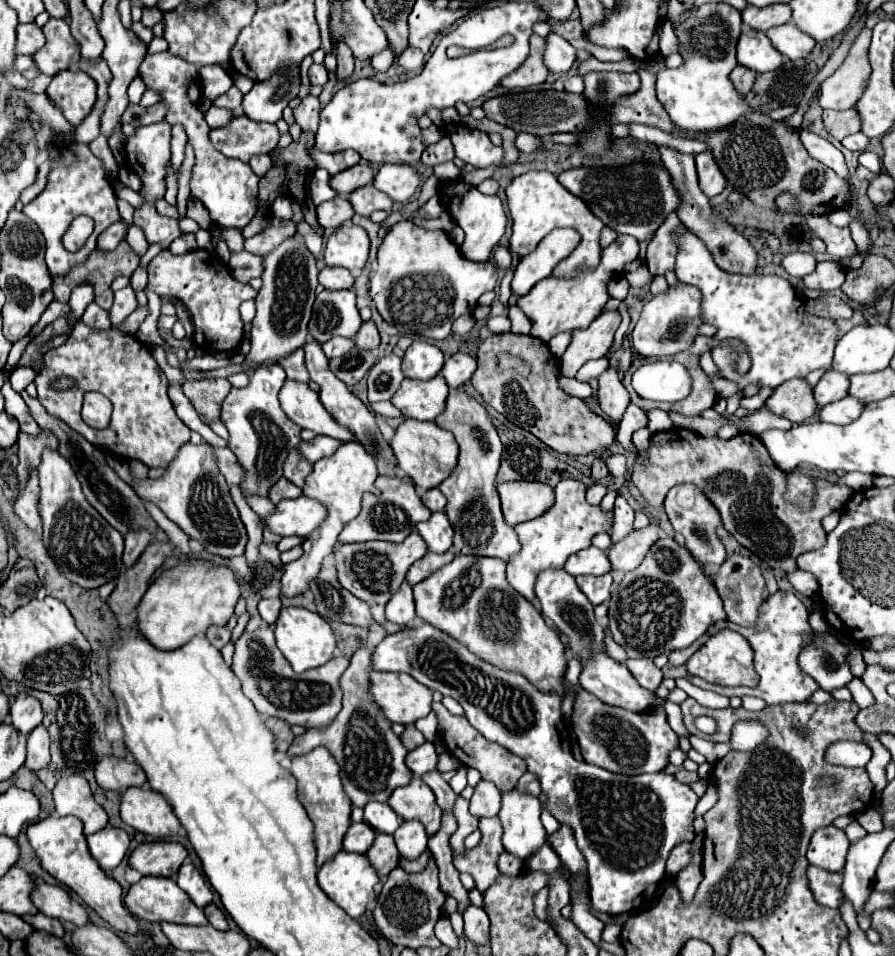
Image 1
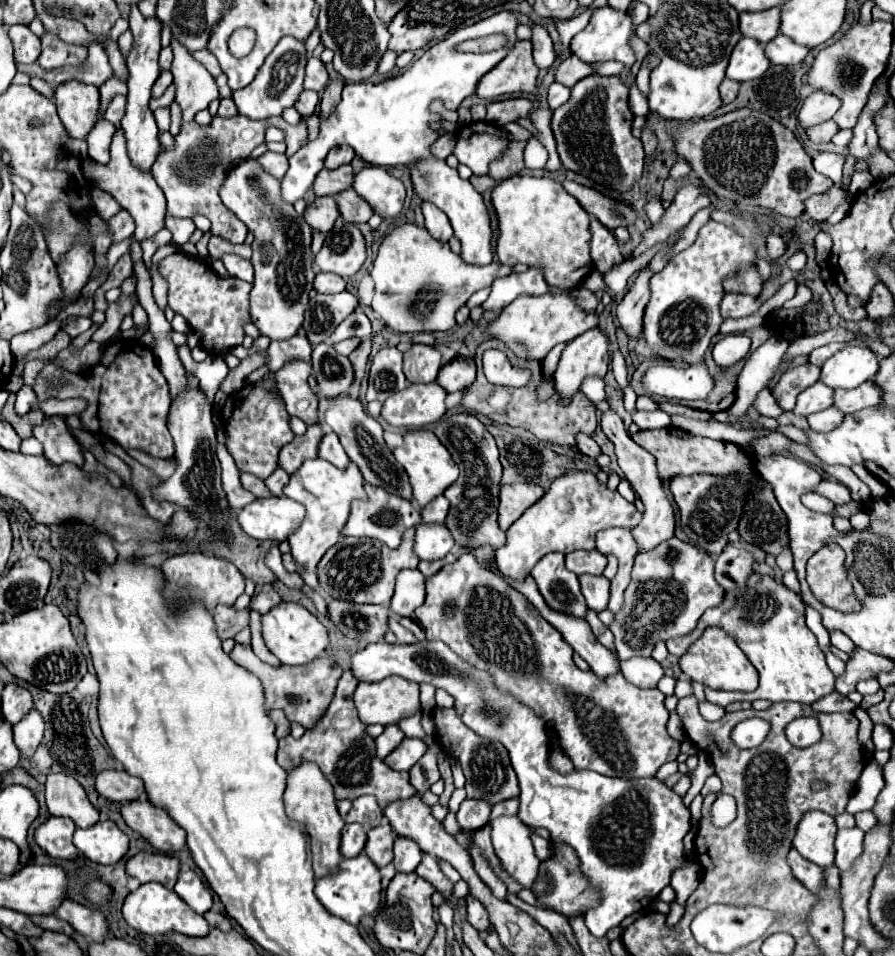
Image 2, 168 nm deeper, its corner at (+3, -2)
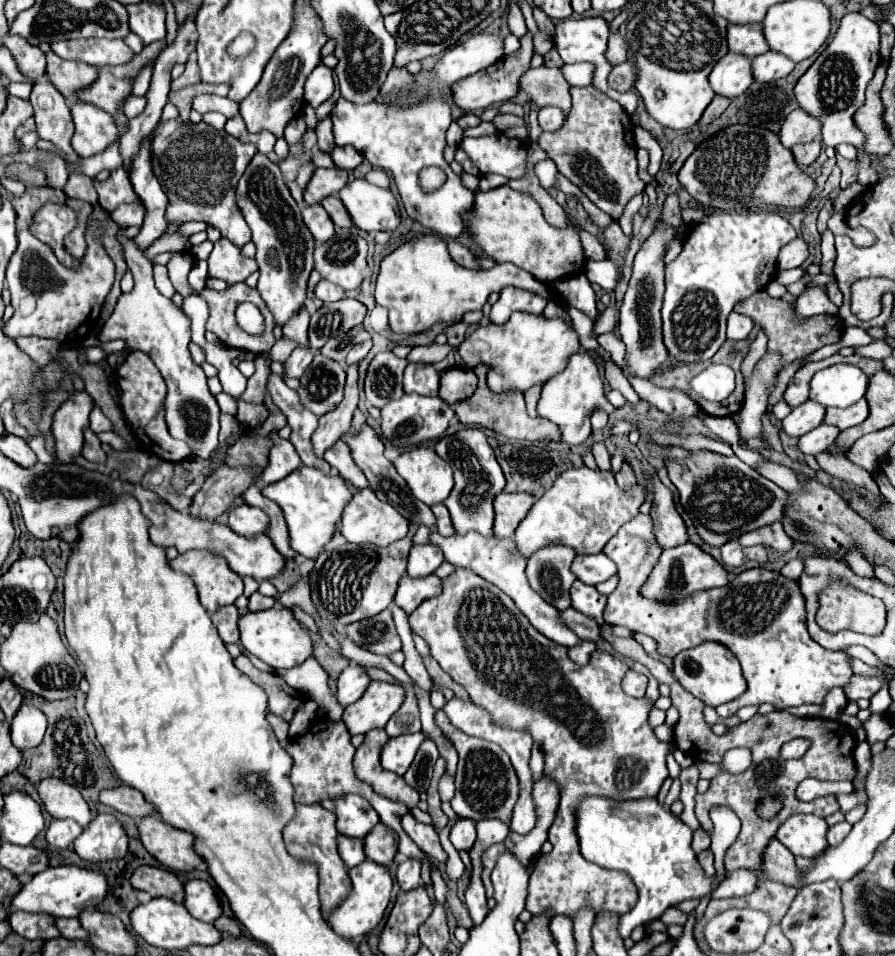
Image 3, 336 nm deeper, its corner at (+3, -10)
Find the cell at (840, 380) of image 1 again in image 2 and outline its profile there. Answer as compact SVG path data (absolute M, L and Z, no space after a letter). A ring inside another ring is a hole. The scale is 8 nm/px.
M820 380L816 384L812 384L810 388L806 388L800 396L798 396L798 404L794 408L794 414L800 416L808 416L820 410L826 410L834 404L834 390L826 388L826 384L822 384Z

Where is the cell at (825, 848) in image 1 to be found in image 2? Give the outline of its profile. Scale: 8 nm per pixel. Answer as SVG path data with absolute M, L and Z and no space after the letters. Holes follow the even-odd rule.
M806 812L798 824L794 848L810 862L830 868L834 866L834 818L824 812Z

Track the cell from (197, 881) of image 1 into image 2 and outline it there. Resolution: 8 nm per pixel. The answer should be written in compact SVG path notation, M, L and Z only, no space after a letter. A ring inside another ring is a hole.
M194 870L180 872L174 892L198 914L204 914L212 908L212 892Z

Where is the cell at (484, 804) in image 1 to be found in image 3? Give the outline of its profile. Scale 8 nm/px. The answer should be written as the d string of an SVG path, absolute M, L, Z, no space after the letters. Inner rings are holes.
M460 820L454 824L450 830L450 842L454 844L456 850L470 850L476 840L476 822L474 820Z

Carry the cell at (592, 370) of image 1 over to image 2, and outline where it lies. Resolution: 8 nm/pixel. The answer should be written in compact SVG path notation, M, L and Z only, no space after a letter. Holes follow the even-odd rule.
M590 376L584 380L584 384L580 384L580 390L592 400L592 402L600 402L604 400L604 380L598 376Z

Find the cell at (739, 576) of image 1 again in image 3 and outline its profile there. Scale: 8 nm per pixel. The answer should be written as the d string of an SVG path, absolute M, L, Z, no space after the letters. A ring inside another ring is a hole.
M730 540L722 546L722 560L728 566L740 566L744 562L744 554L742 554L742 546L738 540Z

